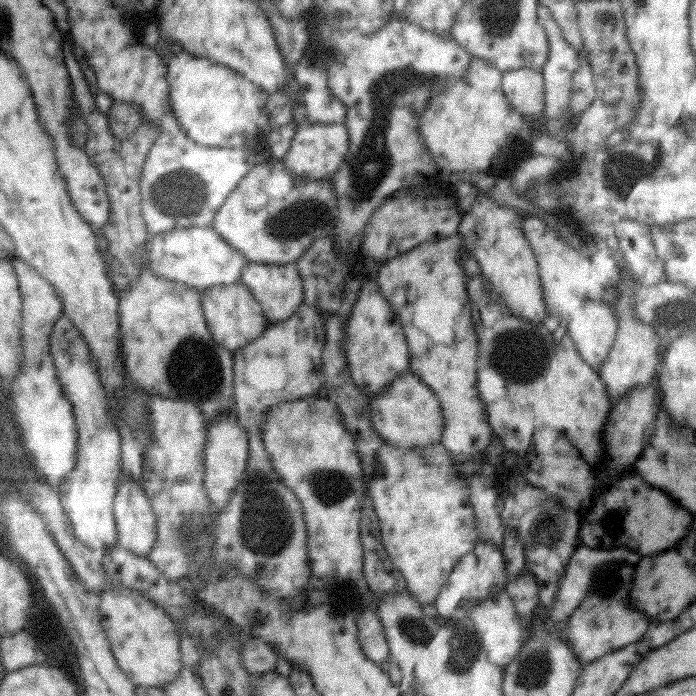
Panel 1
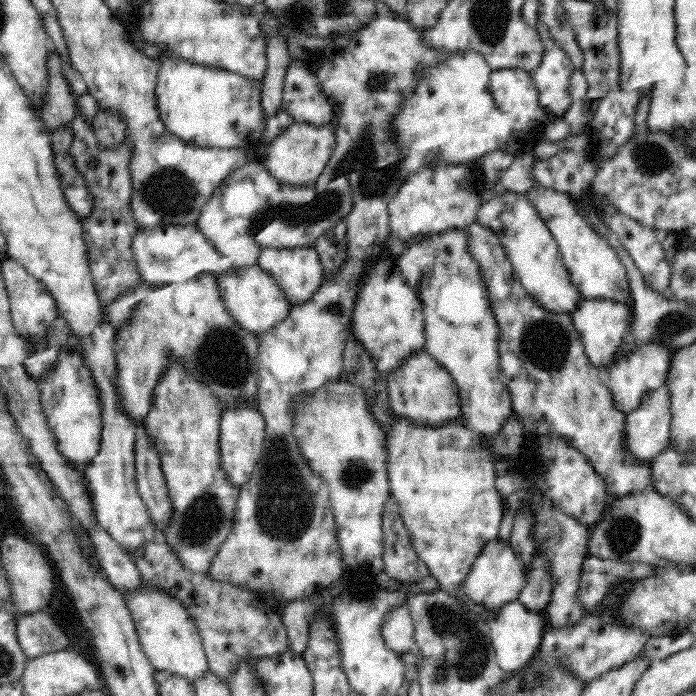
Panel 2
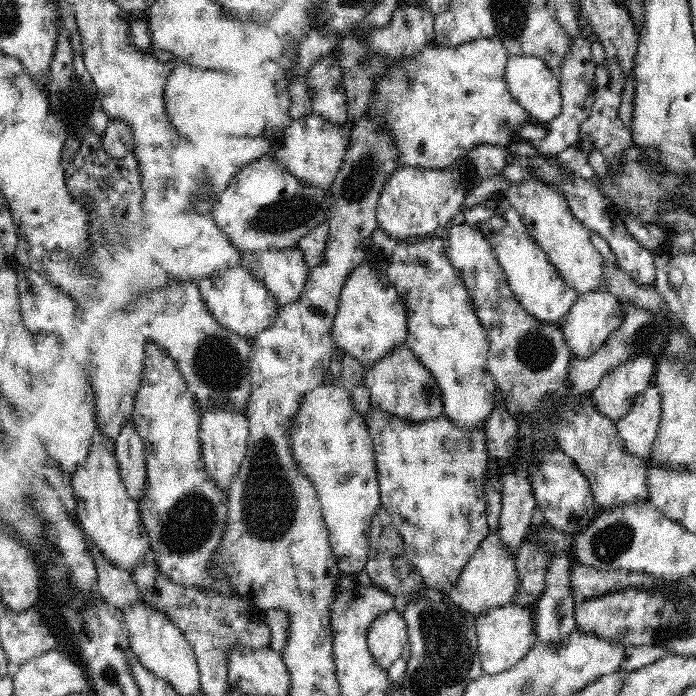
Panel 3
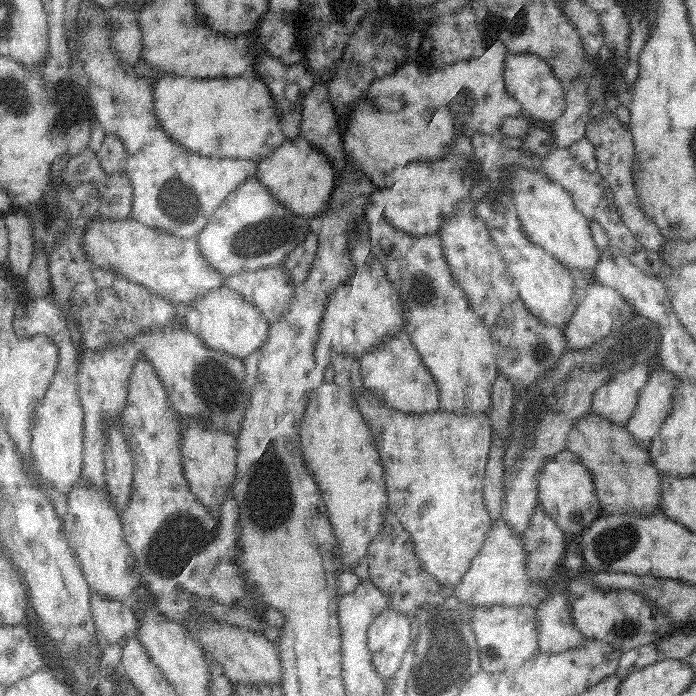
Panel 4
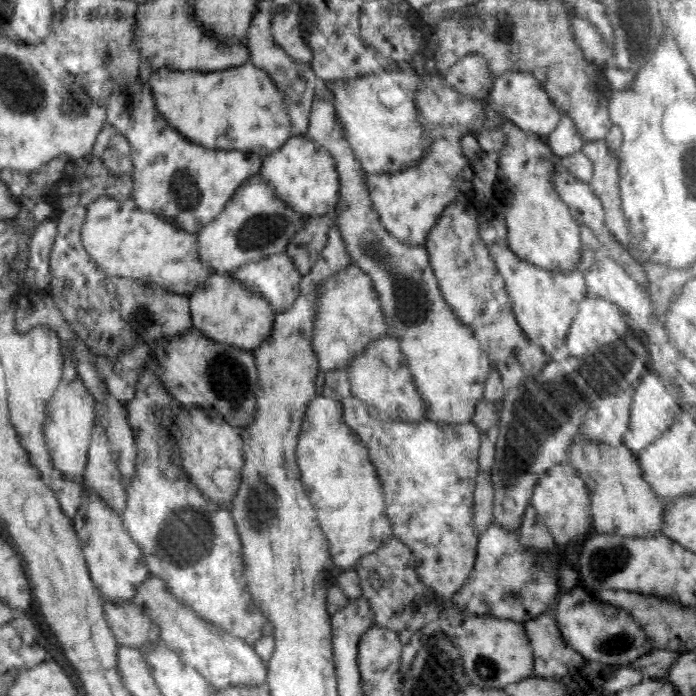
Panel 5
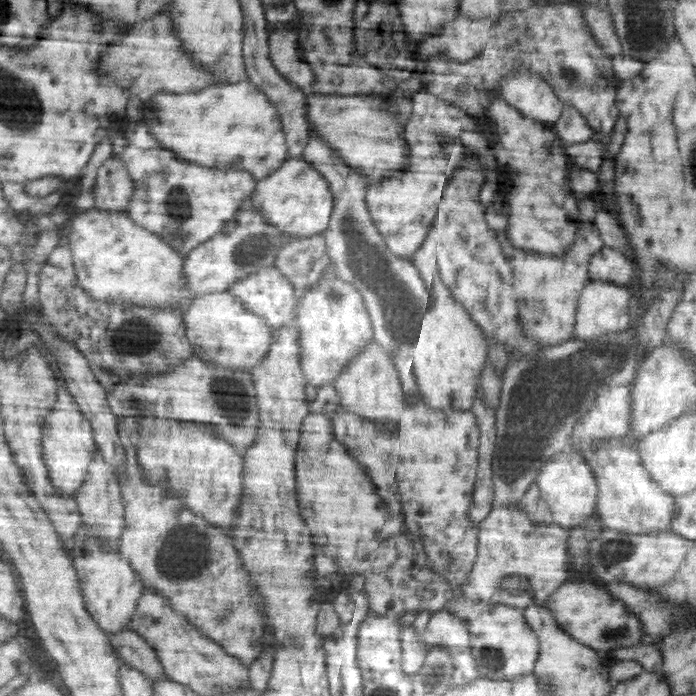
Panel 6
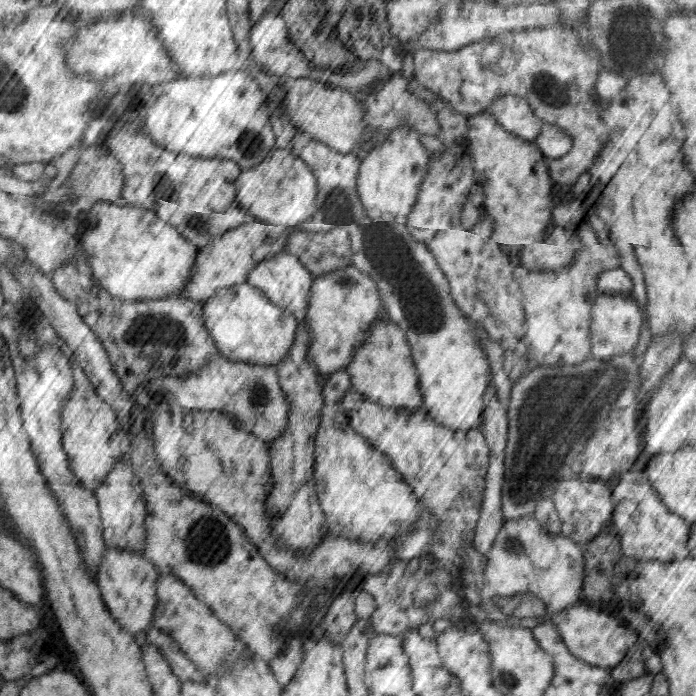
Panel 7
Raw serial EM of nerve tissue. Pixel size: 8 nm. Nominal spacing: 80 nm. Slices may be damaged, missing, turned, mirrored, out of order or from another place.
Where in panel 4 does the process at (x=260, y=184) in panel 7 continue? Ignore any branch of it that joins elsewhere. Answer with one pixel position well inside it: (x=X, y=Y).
(x=302, y=177)

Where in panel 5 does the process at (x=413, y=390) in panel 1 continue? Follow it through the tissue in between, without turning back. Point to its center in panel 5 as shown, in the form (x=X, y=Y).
(x=382, y=377)

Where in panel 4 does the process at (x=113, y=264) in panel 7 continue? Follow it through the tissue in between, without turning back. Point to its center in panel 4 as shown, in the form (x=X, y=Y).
(x=175, y=268)

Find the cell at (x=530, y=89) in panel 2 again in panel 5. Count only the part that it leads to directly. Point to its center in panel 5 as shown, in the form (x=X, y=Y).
(x=521, y=97)

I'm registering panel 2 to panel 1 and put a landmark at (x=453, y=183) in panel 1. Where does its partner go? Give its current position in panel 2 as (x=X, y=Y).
(x=475, y=165)

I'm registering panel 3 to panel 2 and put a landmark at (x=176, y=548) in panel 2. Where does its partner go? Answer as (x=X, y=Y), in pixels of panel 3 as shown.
(x=164, y=548)

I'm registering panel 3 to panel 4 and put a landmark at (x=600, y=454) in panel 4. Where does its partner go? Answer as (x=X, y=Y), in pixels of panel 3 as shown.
(x=597, y=458)

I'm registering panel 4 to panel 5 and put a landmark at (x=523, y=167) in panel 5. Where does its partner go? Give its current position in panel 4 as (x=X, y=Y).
(x=530, y=156)

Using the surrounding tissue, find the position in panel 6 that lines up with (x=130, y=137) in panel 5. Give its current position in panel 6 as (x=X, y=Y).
(x=126, y=152)

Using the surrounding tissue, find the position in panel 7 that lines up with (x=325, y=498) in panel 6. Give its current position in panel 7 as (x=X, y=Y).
(x=346, y=485)

